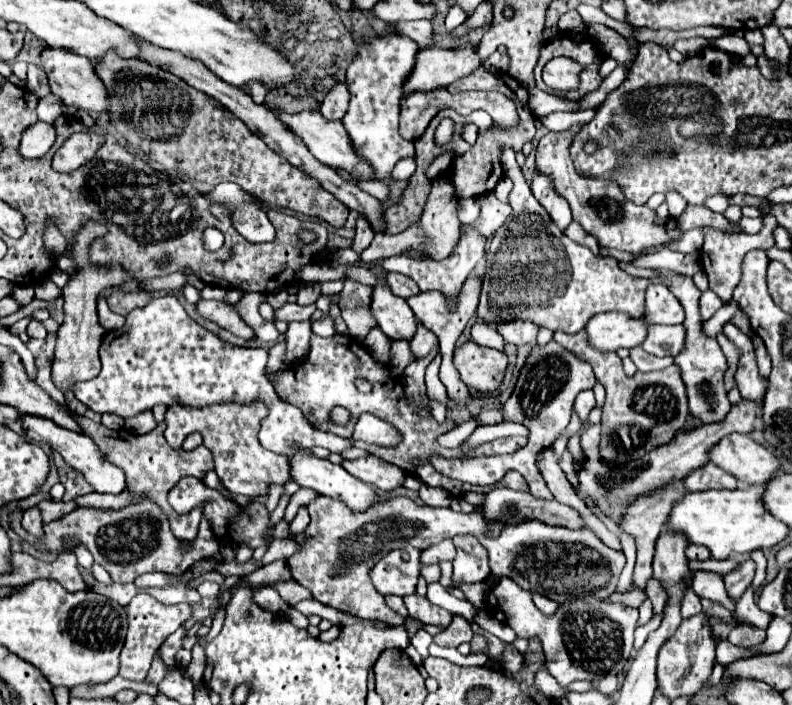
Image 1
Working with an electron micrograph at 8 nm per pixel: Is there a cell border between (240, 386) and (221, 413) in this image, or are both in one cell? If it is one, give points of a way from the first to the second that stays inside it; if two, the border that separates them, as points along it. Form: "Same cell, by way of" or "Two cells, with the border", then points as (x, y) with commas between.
Two cells, with the border (195, 408), (206, 409), (207, 407), (212, 406), (212, 404), (225, 403), (240, 403), (247, 405), (250, 405), (251, 403), (263, 403)

